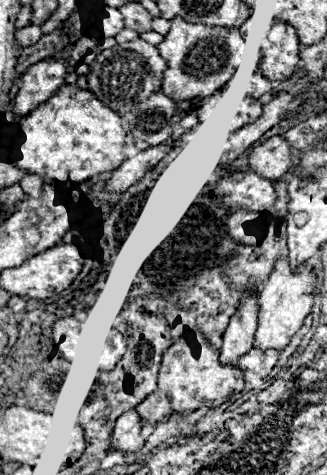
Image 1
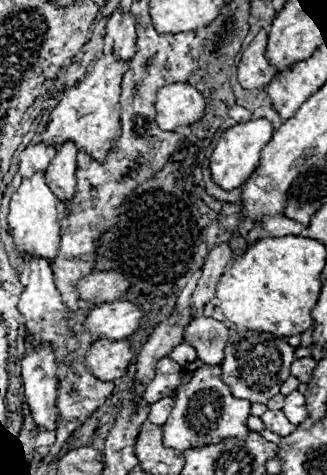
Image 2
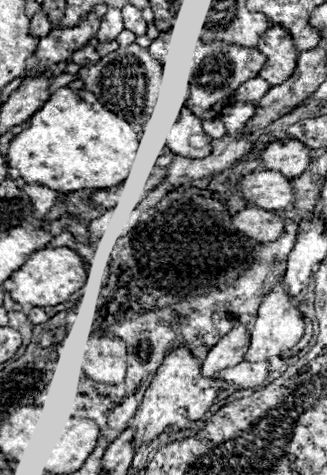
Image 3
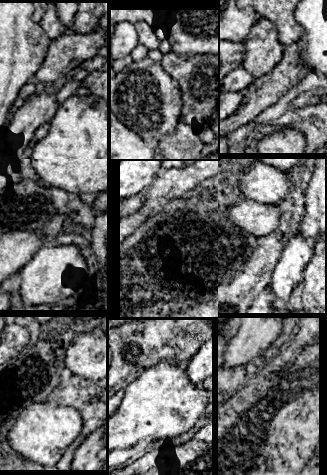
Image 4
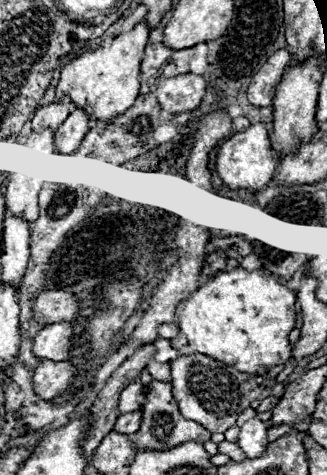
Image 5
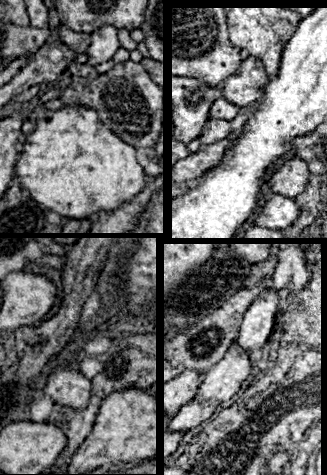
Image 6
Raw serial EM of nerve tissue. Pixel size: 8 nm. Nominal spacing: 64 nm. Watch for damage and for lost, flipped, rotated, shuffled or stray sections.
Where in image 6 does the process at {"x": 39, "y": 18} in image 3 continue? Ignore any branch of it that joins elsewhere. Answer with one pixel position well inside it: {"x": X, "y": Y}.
{"x": 38, "y": 13}

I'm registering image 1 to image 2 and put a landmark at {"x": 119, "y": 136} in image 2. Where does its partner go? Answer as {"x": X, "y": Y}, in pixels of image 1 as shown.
{"x": 169, "y": 352}

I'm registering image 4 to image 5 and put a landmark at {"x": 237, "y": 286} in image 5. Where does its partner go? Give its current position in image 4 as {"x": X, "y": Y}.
{"x": 83, "y": 180}

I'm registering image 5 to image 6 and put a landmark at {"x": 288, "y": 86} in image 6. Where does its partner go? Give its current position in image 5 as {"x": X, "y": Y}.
{"x": 75, "y": 466}

